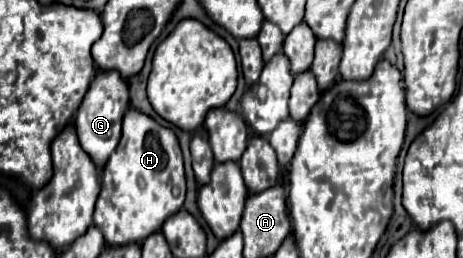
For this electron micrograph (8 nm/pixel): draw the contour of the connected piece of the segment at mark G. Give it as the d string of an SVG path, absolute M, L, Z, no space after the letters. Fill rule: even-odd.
M97 71L77 115L75 115L75 131L83 151L91 157L95 167L103 169L109 155L115 151L115 145L121 137L121 119L129 109L129 89L117 71Z

